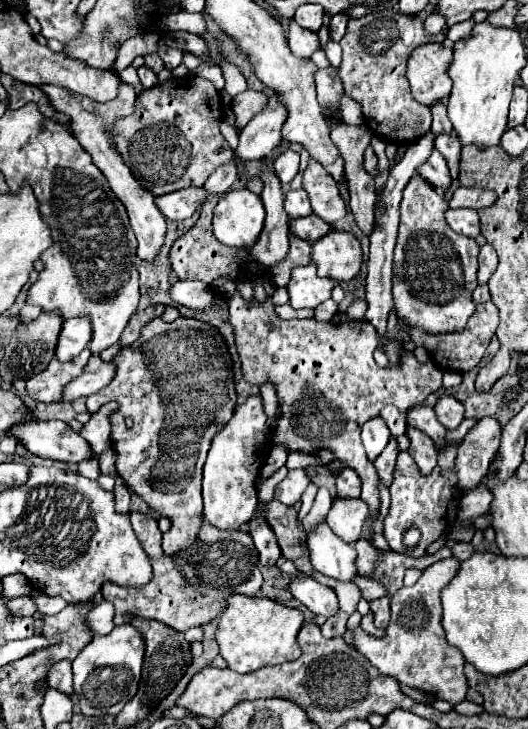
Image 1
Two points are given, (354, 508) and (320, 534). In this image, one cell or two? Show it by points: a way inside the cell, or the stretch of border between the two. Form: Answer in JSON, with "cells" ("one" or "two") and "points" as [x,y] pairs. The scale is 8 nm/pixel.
{"cells":"two","points":[[326,522],[327,525],[331,528],[331,531],[333,531],[335,535],[341,537],[341,539],[345,541],[345,543],[354,544]]}

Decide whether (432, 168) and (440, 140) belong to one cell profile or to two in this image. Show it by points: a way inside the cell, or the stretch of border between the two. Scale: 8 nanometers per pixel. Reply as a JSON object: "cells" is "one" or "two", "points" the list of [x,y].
{"cells":"two","points":[[434,148],[437,149],[437,151],[439,151],[439,153],[441,153],[441,155],[443,155],[443,157],[445,158],[452,180]]}

